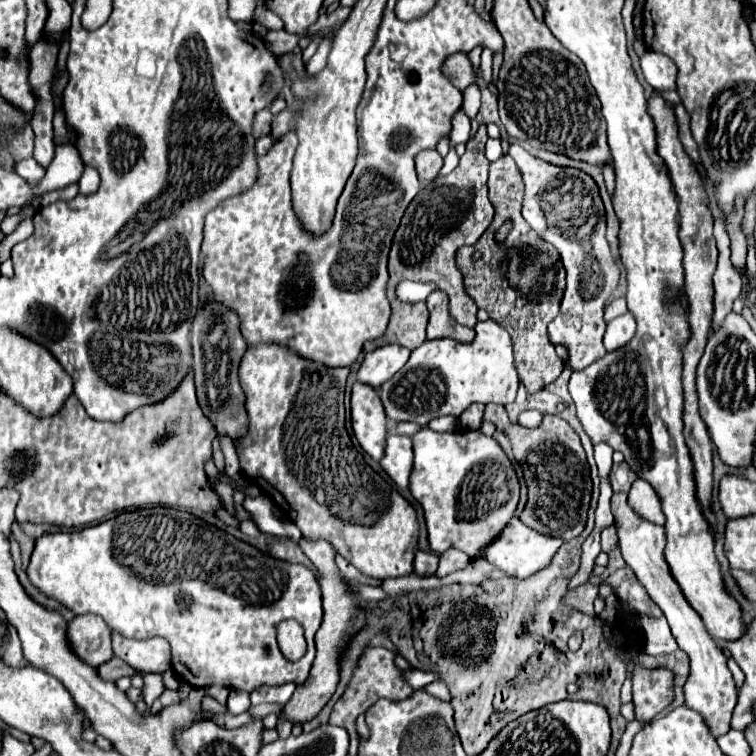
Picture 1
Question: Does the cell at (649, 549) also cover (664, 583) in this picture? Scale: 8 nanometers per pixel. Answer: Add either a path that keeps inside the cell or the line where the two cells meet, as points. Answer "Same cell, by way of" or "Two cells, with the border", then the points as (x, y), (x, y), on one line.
Same cell, by way of (662, 576)

